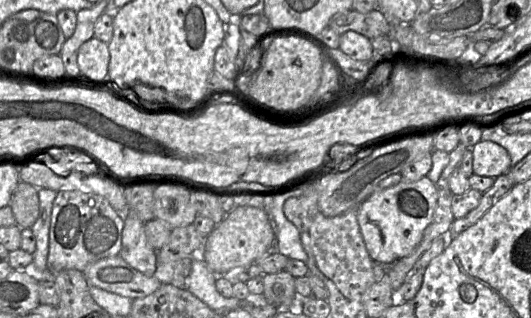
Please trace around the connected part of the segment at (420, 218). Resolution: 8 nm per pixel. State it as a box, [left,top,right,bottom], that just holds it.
[357,176,437,273]

